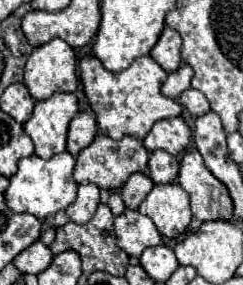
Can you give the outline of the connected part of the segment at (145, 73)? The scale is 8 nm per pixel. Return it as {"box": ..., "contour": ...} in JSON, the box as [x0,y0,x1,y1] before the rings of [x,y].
{"box":[79,55,181,141],"contour":[[[149,55],[137,57],[125,71],[119,73],[103,69],[99,59],[95,57],[85,57],[79,63],[79,69],[85,97],[97,115],[99,133],[111,139],[121,139],[125,135],[131,135],[143,141],[157,121],[181,115],[181,105],[175,99],[161,95],[161,83],[163,77],[167,77],[167,73]]]}

